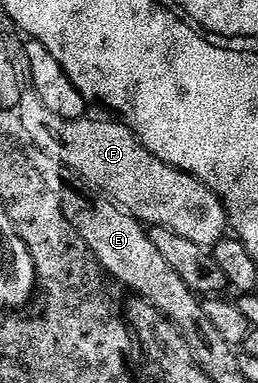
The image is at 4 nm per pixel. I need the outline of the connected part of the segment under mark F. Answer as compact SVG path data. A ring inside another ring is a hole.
M30 87L21 99L17 116L38 152L48 153L53 159L65 163L88 185L107 194L119 208L127 210L138 221L151 227L160 225L169 231L177 231L181 239L189 239L189 243L204 247L215 246L228 232L227 212L223 210L219 196L196 177L157 159L157 155L150 153L118 120L66 121L53 115Z

